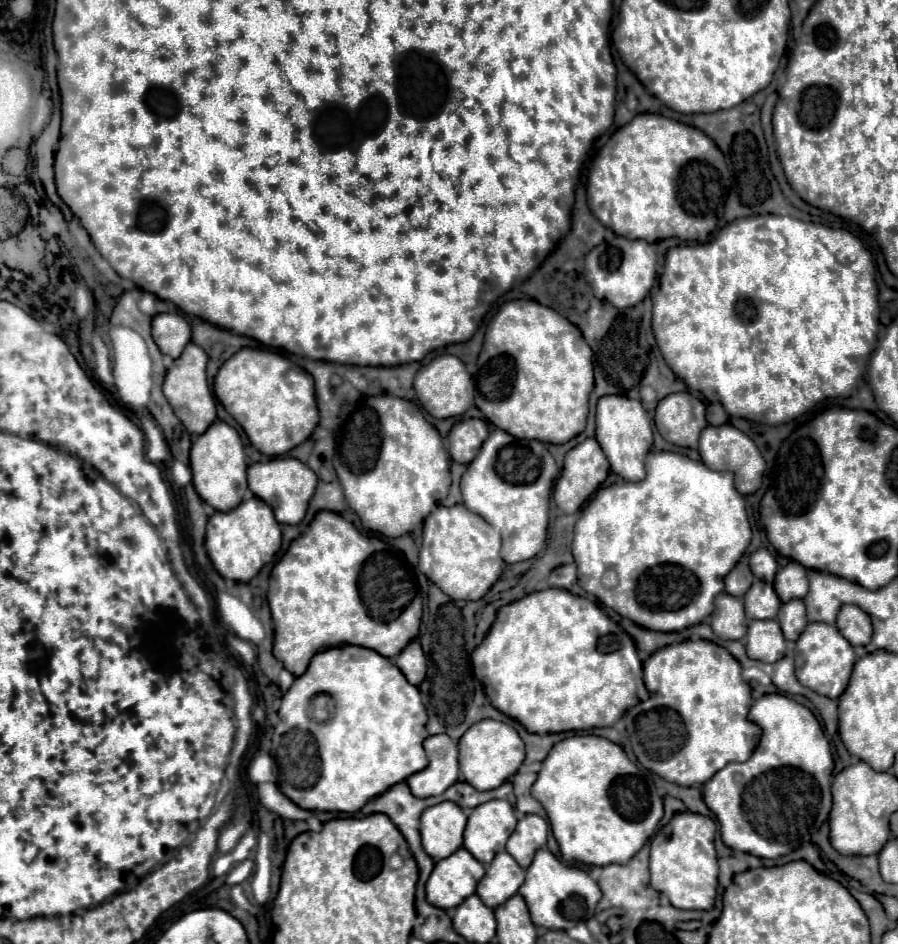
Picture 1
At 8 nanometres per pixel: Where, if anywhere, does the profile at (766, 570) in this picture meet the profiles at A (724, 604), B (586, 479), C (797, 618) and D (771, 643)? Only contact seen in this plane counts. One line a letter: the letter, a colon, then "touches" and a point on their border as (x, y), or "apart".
A: apart
B: apart
C: apart
D: apart

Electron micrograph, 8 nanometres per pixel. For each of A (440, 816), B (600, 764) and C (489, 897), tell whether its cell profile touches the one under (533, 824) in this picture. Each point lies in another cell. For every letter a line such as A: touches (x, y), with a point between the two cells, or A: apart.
A: apart
B: touches (547, 823)
C: touches (515, 859)

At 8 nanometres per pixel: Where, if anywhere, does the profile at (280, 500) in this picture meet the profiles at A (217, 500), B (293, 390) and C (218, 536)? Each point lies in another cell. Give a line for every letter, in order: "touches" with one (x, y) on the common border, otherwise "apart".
A: touches (247, 480)
B: touches (274, 456)
C: touches (267, 506)

